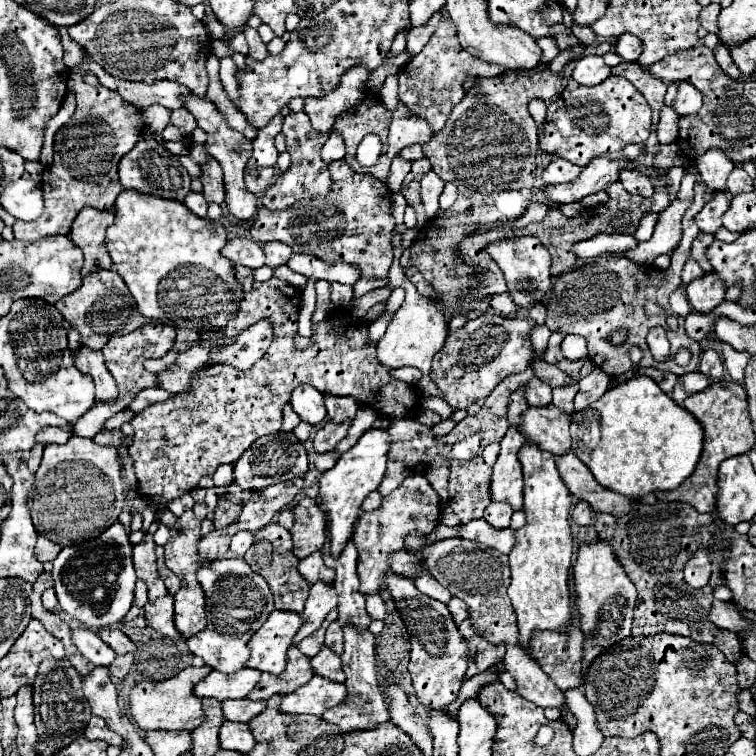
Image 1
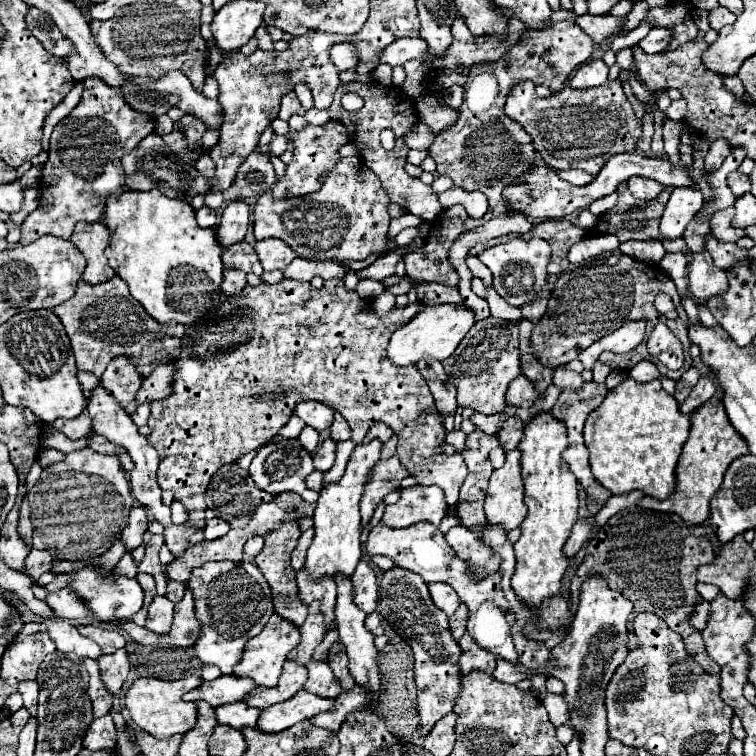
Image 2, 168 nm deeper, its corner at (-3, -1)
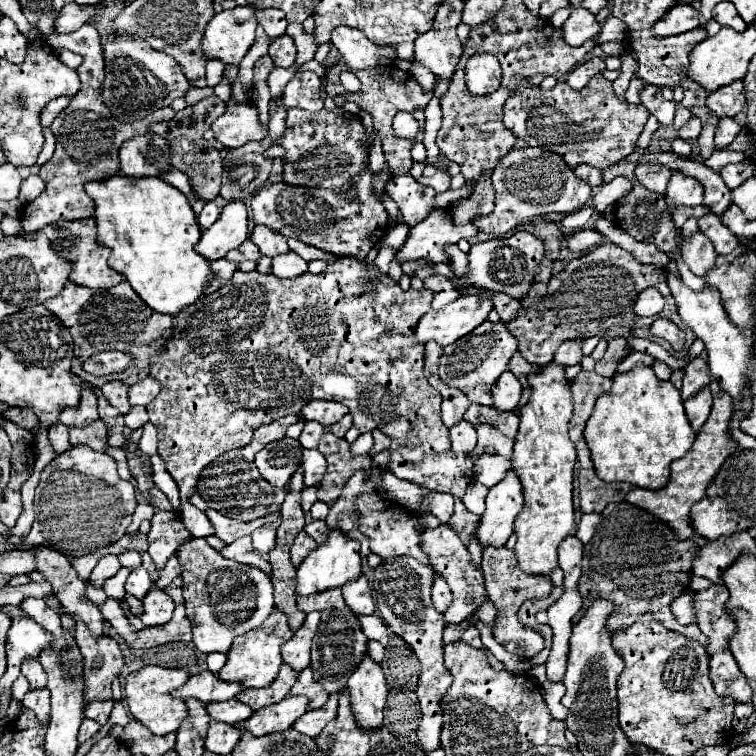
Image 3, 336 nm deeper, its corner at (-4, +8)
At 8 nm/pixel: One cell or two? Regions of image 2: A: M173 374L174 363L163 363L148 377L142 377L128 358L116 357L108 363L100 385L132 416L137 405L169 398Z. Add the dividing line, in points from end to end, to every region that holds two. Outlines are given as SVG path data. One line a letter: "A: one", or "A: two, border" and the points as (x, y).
A: two, border (143, 377), (134, 396), (134, 401), (137, 404)

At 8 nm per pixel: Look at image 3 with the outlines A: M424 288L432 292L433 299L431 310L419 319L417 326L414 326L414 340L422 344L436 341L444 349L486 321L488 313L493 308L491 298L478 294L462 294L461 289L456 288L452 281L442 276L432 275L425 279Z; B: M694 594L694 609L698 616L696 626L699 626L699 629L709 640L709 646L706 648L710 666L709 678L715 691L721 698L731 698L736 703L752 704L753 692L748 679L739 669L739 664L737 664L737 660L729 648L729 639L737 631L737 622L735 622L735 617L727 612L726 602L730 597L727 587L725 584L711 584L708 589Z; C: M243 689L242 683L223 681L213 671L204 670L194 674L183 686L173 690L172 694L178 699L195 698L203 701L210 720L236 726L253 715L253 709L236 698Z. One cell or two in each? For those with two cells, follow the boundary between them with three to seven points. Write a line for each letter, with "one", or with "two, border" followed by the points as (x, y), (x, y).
A: two, border (461, 293), (458, 297), (440, 308), (432, 308)
B: one
C: two, border (235, 698), (211, 701), (206, 704)

